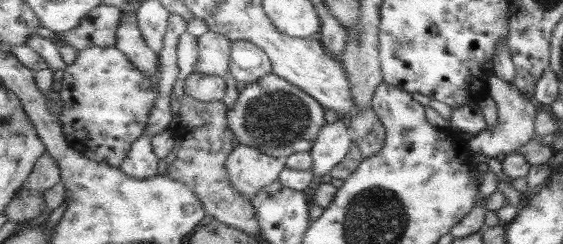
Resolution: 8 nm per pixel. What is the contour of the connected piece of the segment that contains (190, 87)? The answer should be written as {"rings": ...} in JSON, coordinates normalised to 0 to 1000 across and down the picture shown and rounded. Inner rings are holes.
{"rings":[[[348,291],[327,316],[320,373],[366,418],[398,410],[405,385],[403,320]]]}

